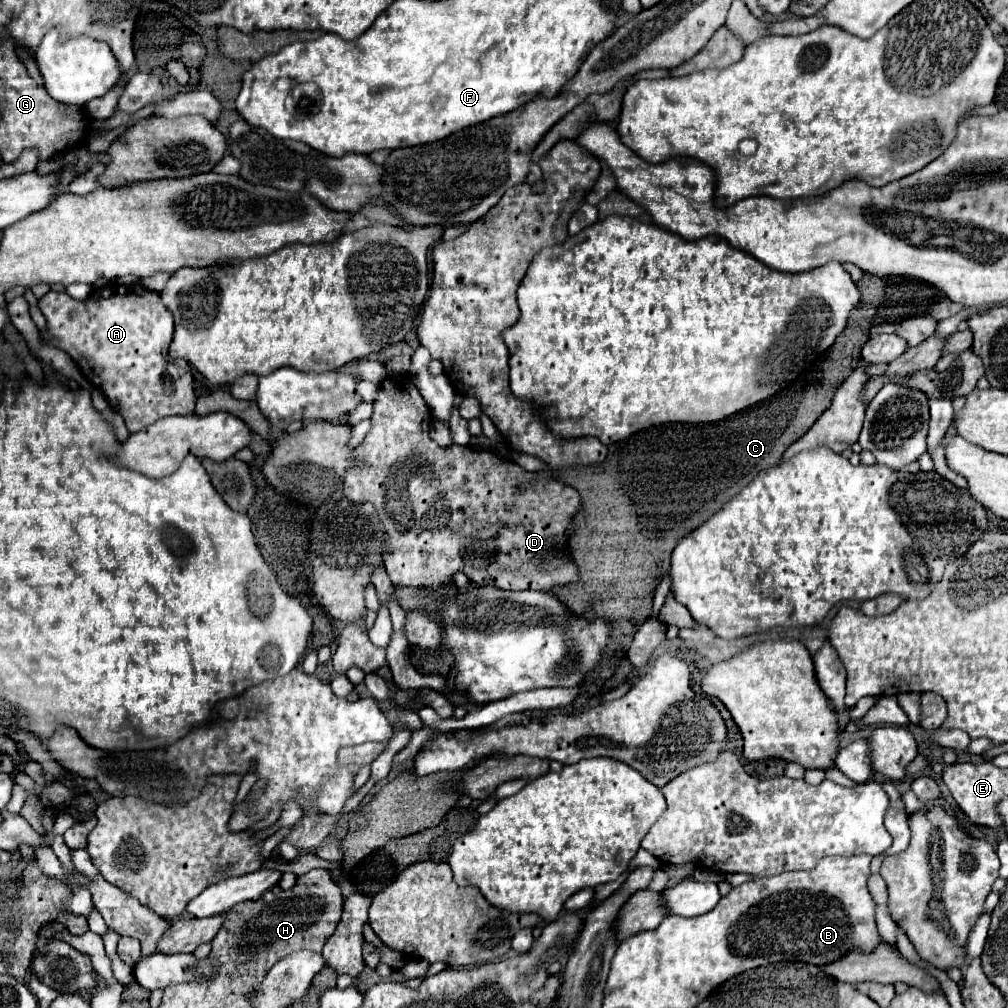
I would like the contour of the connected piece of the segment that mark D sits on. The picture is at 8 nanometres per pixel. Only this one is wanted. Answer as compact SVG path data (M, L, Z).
M392 375L388 377L378 393L378 399L374 401L374 413L372 413L372 429L366 435L364 443L358 447L358 461L364 461L362 467L354 467L346 473L344 477L344 495L352 501L368 501L374 503L374 507L378 509L380 517L382 517L382 525L384 531L388 535L388 545L392 553L384 555L384 567L388 571L388 577L394 585L400 587L426 587L430 591L434 589L444 589L444 585L448 581L452 581L452 575L462 571L474 585L494 585L498 589L510 589L510 591L526 591L526 589L536 589L536 591L552 591L554 587L562 587L568 583L578 581L578 567L572 561L570 555L570 545L568 545L568 531L574 527L574 517L576 511L580 509L580 495L574 487L552 479L546 471L536 471L536 473L528 473L524 471L520 465L512 463L512 461L504 461L494 453L488 451L478 451L478 449L470 449L470 447L440 447L436 441L430 439L428 431L430 431L430 409L426 405L426 401L422 399L422 395L418 393L418 389L414 387L412 379L408 375Z

